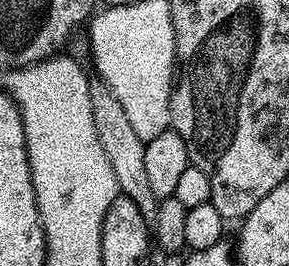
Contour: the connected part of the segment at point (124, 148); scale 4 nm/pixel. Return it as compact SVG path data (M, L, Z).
M97 76L88 77L88 96L92 104L92 124L96 128L96 140L100 140L100 148L104 148L108 164L112 164L112 176L116 176L119 195L132 200L136 208L140 208L140 216L144 216L147 224L153 224L160 199L152 192L144 169L144 148L147 142L140 140L136 128L132 128L128 120L128 112L124 112L124 104L116 100L112 88L105 80Z

